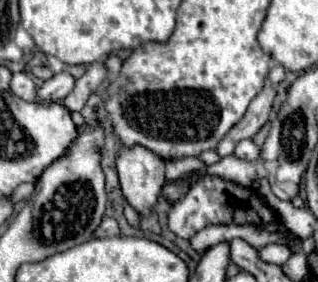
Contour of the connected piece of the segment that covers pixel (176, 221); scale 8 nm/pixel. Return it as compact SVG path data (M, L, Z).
M187 172L183 176L179 176L177 180L173 182L179 182L179 184L185 184L187 186L187 192L183 198L175 200L169 204L169 228L171 232L175 232L179 238L191 238L195 236L199 230L207 228L207 226L229 226L229 224L239 224L239 226L257 226L259 230L265 230L265 232L281 232L283 236L289 238L287 242L287 248L291 250L291 254L297 254L301 250L301 238L291 234L287 228L285 228L285 222L277 216L275 210L271 210L267 206L267 202L255 192L255 190L249 190L249 188L243 188L243 186L235 186L223 178L217 178L217 176L211 176L211 174L201 174L197 176L195 172Z

